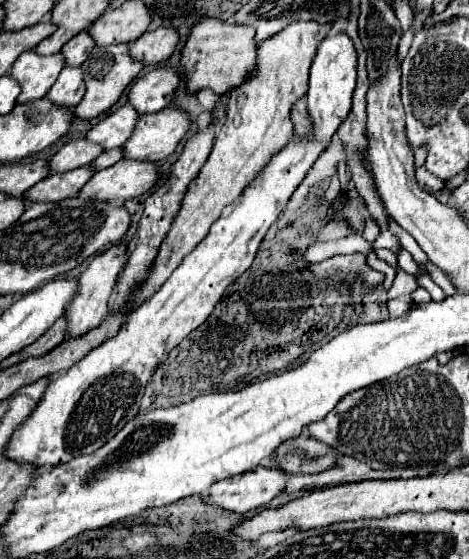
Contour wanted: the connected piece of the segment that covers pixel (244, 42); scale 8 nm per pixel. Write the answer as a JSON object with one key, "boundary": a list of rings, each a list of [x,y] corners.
{"boundary":[[[213,17],[195,23],[181,51],[181,65],[187,73],[187,91],[195,93],[199,89],[211,89],[219,95],[237,87],[243,77],[255,67],[257,43],[253,41],[253,35],[255,31],[251,27],[241,27]]]}

